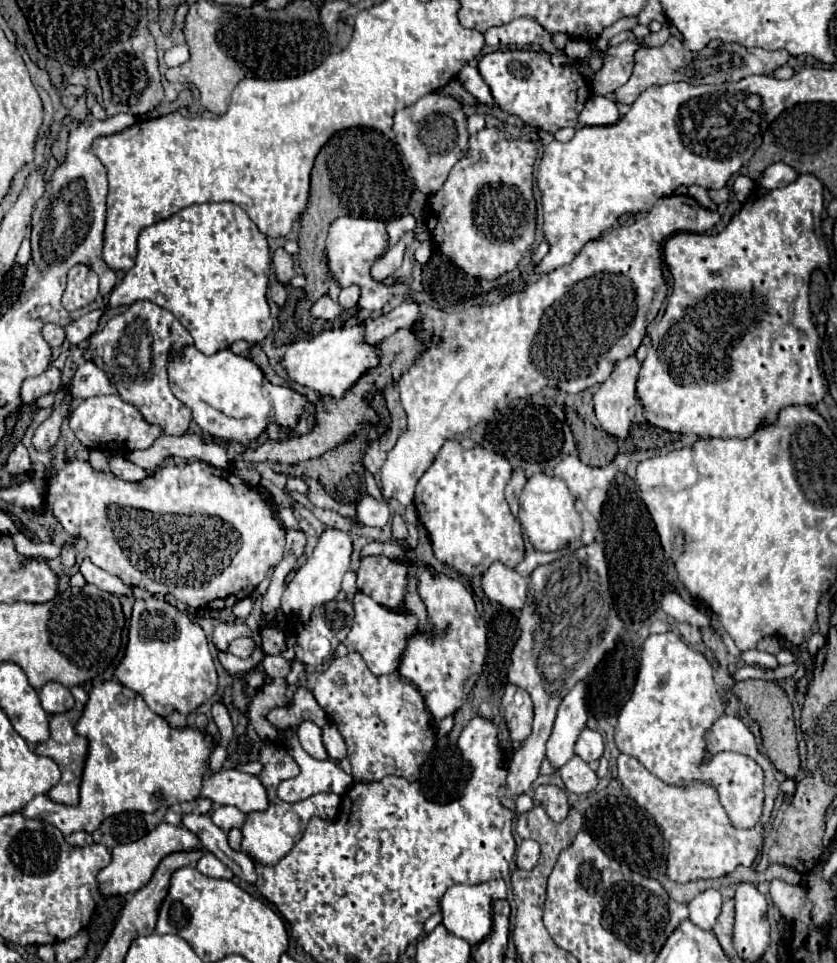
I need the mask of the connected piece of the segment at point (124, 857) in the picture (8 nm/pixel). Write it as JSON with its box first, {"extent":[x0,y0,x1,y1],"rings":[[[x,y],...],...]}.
{"extent":[97,822,201,896],"rings":[[[161,822],[153,832],[149,832],[147,836],[143,836],[141,840],[137,842],[129,842],[129,844],[121,844],[121,846],[115,846],[113,848],[113,860],[107,868],[103,868],[97,876],[99,880],[99,890],[103,896],[125,896],[125,894],[133,894],[137,892],[139,888],[143,888],[155,868],[159,866],[159,862],[173,854],[173,852],[191,852],[191,850],[197,850],[201,844],[199,844],[199,838],[189,832],[185,826],[171,826],[167,822]]]}

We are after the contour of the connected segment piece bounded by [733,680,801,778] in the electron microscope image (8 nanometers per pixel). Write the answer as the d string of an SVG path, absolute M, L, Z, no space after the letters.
M743 680L735 684L733 692L745 704L749 716L757 720L757 724L761 726L763 746L765 746L769 760L775 764L779 772L783 772L789 778L795 778L795 774L801 768L801 760L799 760L797 732L795 732L795 722L793 722L793 706L785 690L775 680Z

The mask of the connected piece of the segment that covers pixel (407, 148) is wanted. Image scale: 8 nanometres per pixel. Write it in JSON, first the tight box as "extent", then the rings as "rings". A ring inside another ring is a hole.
{"extent":[393,94,469,194],"rings":[[[427,94],[419,98],[413,106],[407,106],[395,114],[393,130],[397,134],[397,144],[409,164],[411,178],[415,186],[423,194],[435,194],[443,182],[447,180],[451,168],[467,154],[469,148],[469,130],[467,116],[463,106],[451,98],[441,94]]]}

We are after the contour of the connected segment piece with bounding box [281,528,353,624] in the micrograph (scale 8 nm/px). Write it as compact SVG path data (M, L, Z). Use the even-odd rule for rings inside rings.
M325 530L313 550L313 554L305 560L303 566L297 568L295 576L287 582L287 588L283 592L281 600L281 612L287 618L287 622L301 622L307 624L313 616L313 610L317 606L327 604L329 600L335 600L341 590L341 578L349 570L351 560L351 536L341 530Z

